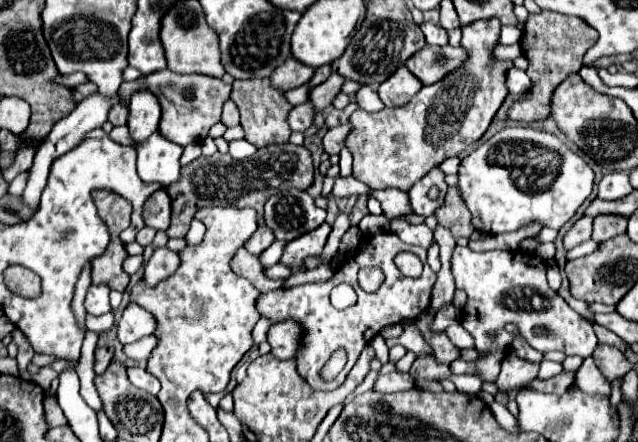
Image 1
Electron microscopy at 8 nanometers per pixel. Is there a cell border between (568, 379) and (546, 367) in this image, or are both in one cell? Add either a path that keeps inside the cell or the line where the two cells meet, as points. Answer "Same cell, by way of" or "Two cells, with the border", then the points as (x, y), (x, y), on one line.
Two cells, with the border (536, 379), (549, 380), (549, 378), (553, 378), (553, 376), (557, 376), (557, 374), (560, 374), (563, 371)

